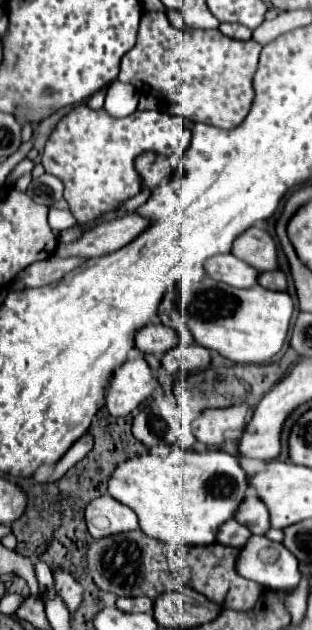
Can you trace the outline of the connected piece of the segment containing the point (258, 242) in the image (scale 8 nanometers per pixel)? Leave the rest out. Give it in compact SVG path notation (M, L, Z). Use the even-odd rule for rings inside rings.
M261 226L247 228L237 240L233 242L233 256L253 264L259 272L263 270L277 270L277 248L273 238Z

